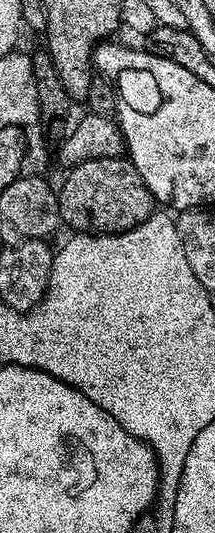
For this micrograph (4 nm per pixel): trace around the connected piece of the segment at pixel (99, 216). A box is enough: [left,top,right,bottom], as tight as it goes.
[59,155,154,236]

